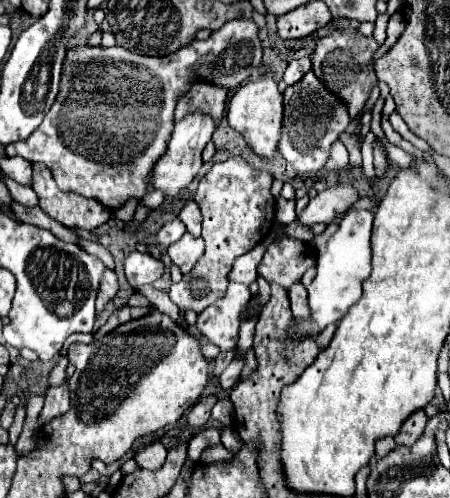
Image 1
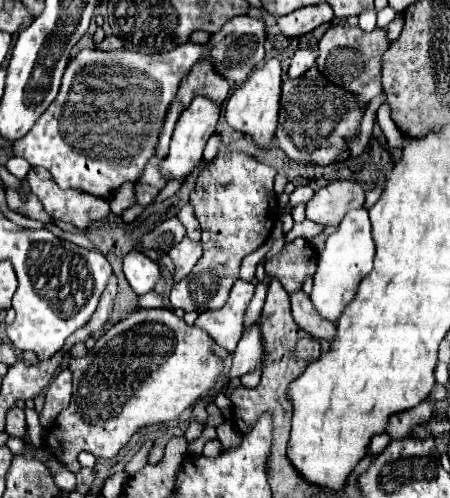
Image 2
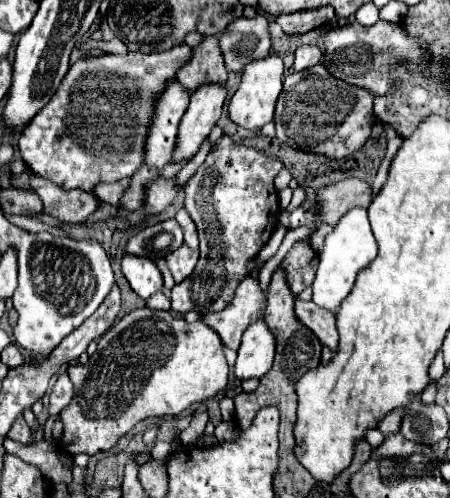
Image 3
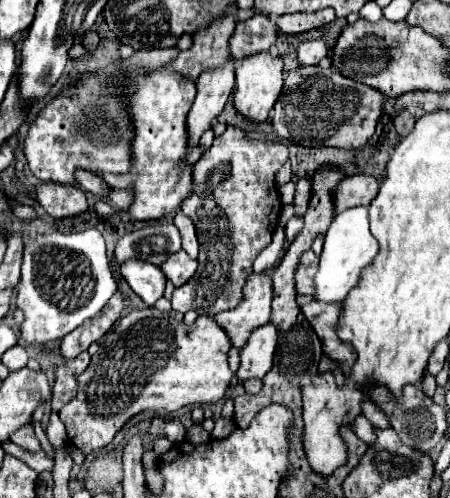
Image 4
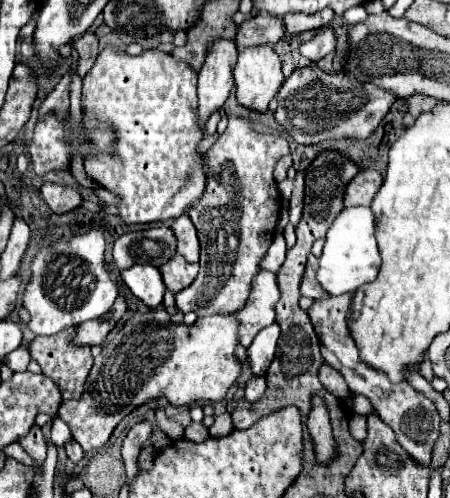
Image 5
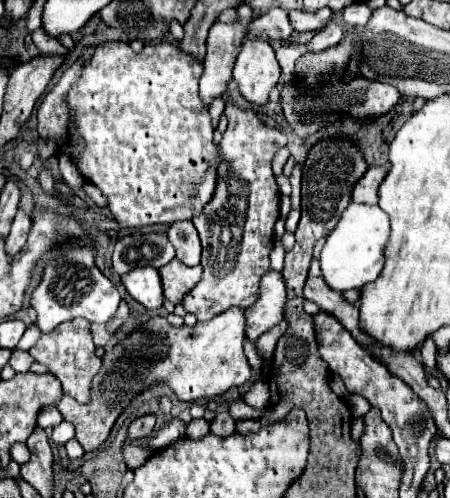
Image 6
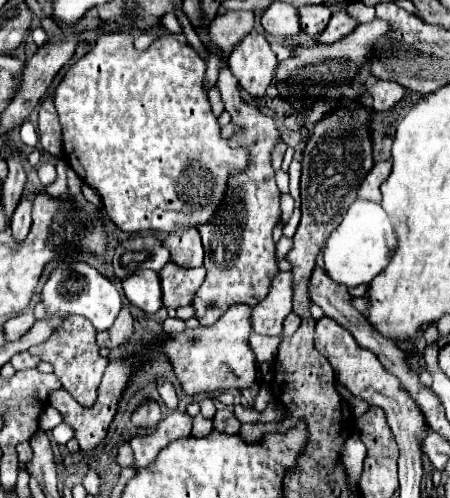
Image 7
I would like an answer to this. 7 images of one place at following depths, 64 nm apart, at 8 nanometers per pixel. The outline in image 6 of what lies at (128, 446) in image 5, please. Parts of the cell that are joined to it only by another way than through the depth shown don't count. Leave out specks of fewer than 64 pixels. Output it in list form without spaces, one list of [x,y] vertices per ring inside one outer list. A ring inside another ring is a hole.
[[[144,416],[144,418],[136,418],[130,428],[128,428],[128,436],[130,440],[140,440],[140,438],[146,438],[152,434],[154,430],[154,424],[156,424],[156,418],[154,416]]]

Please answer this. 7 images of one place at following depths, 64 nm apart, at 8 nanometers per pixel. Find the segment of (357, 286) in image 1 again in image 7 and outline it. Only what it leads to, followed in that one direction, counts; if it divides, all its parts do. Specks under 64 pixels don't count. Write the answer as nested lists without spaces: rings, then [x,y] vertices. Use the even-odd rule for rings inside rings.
[[[356,200],[344,214],[338,228],[328,236],[324,246],[324,270],[326,274],[342,286],[368,284],[378,276],[392,258],[396,250],[396,234],[390,216],[376,202]]]

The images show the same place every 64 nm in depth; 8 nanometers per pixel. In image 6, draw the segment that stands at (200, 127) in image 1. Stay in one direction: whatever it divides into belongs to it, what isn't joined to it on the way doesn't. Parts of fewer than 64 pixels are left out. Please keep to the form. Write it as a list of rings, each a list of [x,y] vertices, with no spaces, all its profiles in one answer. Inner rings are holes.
[[[242,4],[238,6],[238,14],[238,24],[216,22],[210,28],[206,40],[204,72],[200,78],[200,98],[206,108],[212,104],[212,100],[226,94],[226,86],[232,80],[232,64],[236,62],[236,56],[240,52],[246,26],[252,20],[252,8],[246,8],[246,4]]]

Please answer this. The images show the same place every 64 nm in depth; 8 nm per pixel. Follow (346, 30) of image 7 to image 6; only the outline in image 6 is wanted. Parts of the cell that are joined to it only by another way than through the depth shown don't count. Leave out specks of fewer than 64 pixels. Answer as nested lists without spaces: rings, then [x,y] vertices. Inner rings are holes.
[[[330,22],[324,30],[316,32],[314,38],[306,44],[306,52],[322,52],[322,50],[328,50],[332,46],[336,46],[340,40],[342,40],[342,26],[338,26],[336,22]]]

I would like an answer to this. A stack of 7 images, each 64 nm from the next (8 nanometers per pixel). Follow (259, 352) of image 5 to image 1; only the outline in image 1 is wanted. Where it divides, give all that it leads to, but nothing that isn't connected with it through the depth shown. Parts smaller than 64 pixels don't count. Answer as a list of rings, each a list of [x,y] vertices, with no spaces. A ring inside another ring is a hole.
[[[244,356],[234,358],[234,360],[230,362],[230,366],[220,374],[220,388],[222,388],[222,390],[230,390],[230,388],[238,382],[238,376],[240,376],[242,366],[244,366]]]

